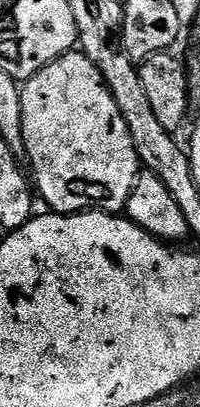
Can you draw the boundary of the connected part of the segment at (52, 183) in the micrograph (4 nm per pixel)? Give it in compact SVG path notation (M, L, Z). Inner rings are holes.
M81 52L62 54L55 62L49 62L39 74L25 79L22 86L22 111L22 135L28 166L29 162L31 166L32 182L41 201L43 198L53 213L81 214L101 210L118 214L125 211L126 201L140 173L138 153L132 144L128 124L124 124L120 108L116 108L116 100L92 60L88 60Z

